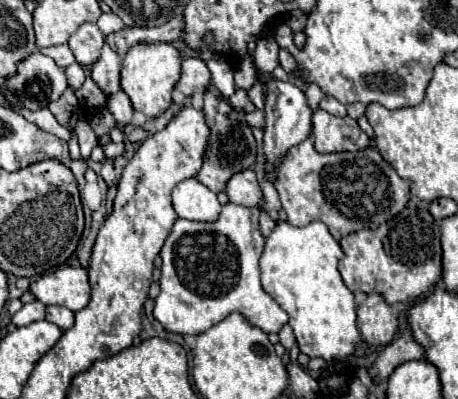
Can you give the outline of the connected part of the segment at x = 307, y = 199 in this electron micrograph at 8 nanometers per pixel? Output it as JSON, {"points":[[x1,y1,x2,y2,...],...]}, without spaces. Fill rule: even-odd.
{"points":[[312,136,292,146,282,156,282,162,276,166,274,188,278,190,282,208,286,210,292,226,306,226,314,220,320,220,328,226,336,240,364,228,378,228,400,214,410,200,410,180,400,178,396,170,382,158,376,146,370,146,362,152,320,154,314,148],[336,178,340,178,340,194,334,192]]}

